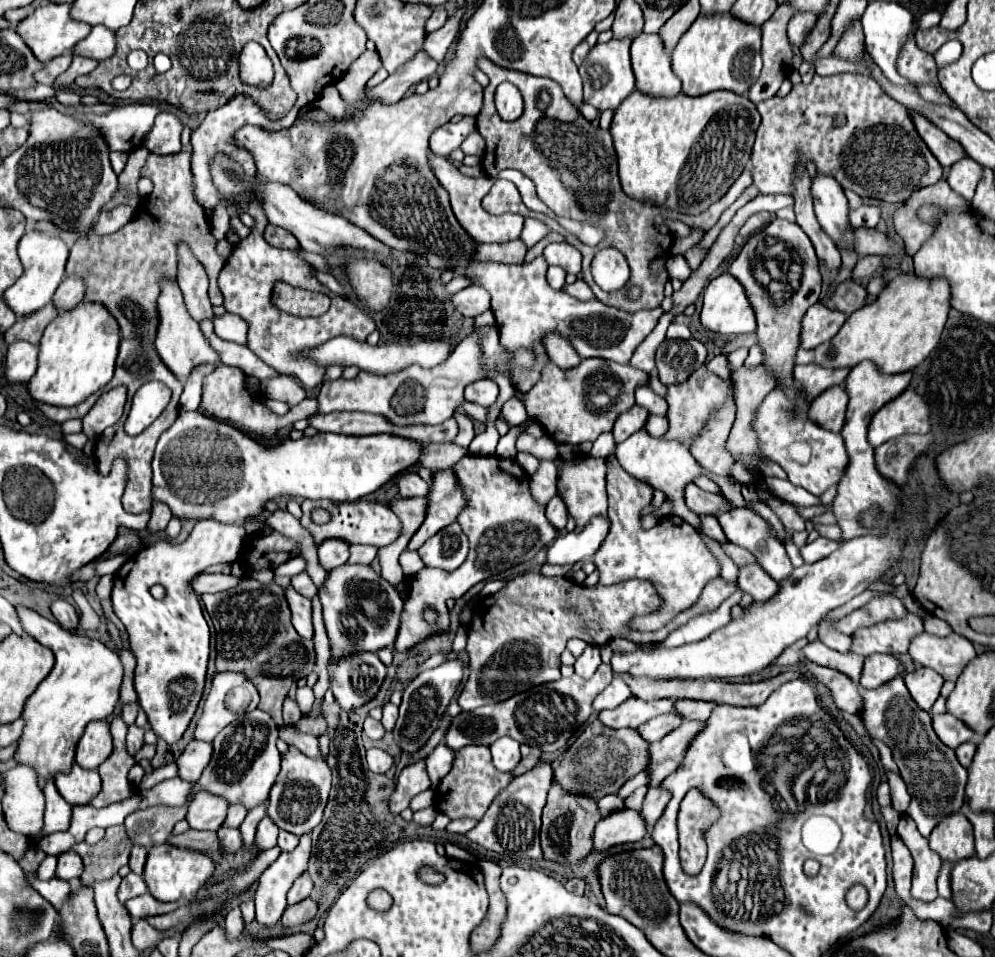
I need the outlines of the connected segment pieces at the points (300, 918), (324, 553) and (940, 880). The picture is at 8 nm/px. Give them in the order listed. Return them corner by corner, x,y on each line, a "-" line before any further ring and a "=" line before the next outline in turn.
307,897
301,903
295,903
295,905
287,907
283,917
281,917
281,923
287,925
287,927
299,925
299,923
307,923
307,921
311,921
315,917
317,909
319,909
319,901
=
323,541
319,545
319,563
327,571
345,565
347,559
349,559
349,545
345,545
345,541
=
943,863
941,871
939,871
939,877
937,877
937,887
939,887
939,895
945,897
945,899
951,899
951,865
949,863

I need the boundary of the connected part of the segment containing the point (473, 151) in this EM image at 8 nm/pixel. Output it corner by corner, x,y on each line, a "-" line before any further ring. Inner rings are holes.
479,131
469,133
469,137
461,143
461,151
465,155
479,155
481,157
485,153
485,139
481,137
481,133

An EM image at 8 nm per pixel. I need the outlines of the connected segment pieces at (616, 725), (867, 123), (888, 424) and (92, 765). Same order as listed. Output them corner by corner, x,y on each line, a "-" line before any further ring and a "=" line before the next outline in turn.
629,697
615,709
607,709
599,713
599,721
603,725
609,725
611,729
621,729
621,727
633,727
637,729
641,723
675,711
675,701
673,699
657,699
657,701
643,701
639,697
=
843,73
843,75
833,75
833,77
821,77
821,75
815,75
813,81
809,85
797,85
791,89
791,93
787,97
773,97
769,101
761,101
761,105
757,105
759,113
761,113
761,125
757,129
757,139
752,149
751,162
752,162
752,179
753,184
759,189
762,194
773,193
785,193
785,195
793,195
795,191
795,181
797,181
797,167
799,163
801,165
807,165
809,161
815,163
817,167
817,173
819,175
831,175
839,185
841,189
849,189
853,193
857,193
859,197
863,199
879,199
879,201
887,201
887,203
903,203
907,201
907,197
911,197
915,191
923,189
923,187
929,187
929,185
935,185
941,177
943,177
943,167
941,163
937,161
937,157
933,157
927,149
927,145
921,141
921,137
917,137
917,131
913,129
913,123
911,123
911,117
907,113
907,109
897,103
895,99
891,99
879,85
877,81
873,81
871,77
865,77
865,75
851,75
851,73
=
905,389
895,401
879,409
869,423
869,443
883,445
901,435
925,435
931,429
929,403
913,389
=
91,721
85,727
83,737
79,739
77,745
77,755
75,755
75,763
87,769
97,769
113,751
113,743
111,743
111,731
109,731
109,723
107,721

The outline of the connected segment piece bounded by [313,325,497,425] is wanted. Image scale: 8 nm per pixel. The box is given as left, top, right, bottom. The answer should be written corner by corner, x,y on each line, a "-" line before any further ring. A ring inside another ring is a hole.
493,325
481,327
459,341
447,361
437,367
425,369
421,365
409,365
403,371
375,375
361,371
355,379
337,379
325,381
319,391
319,407
313,415
325,415
333,411
363,411
385,415
389,421
397,425
413,425
413,423
443,423
453,417
455,409
463,403
463,389
475,379
487,377
487,373
497,373
495,369
489,371
489,365
483,357
483,337
493,331

